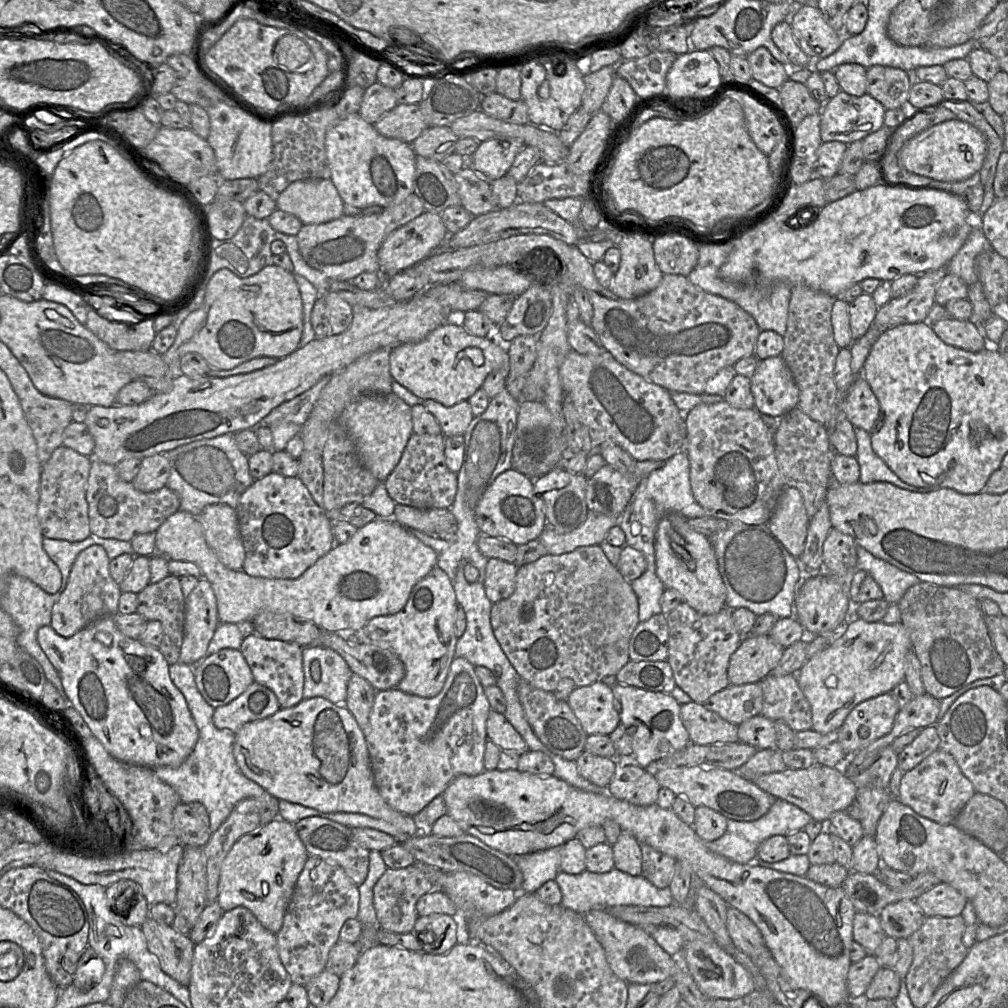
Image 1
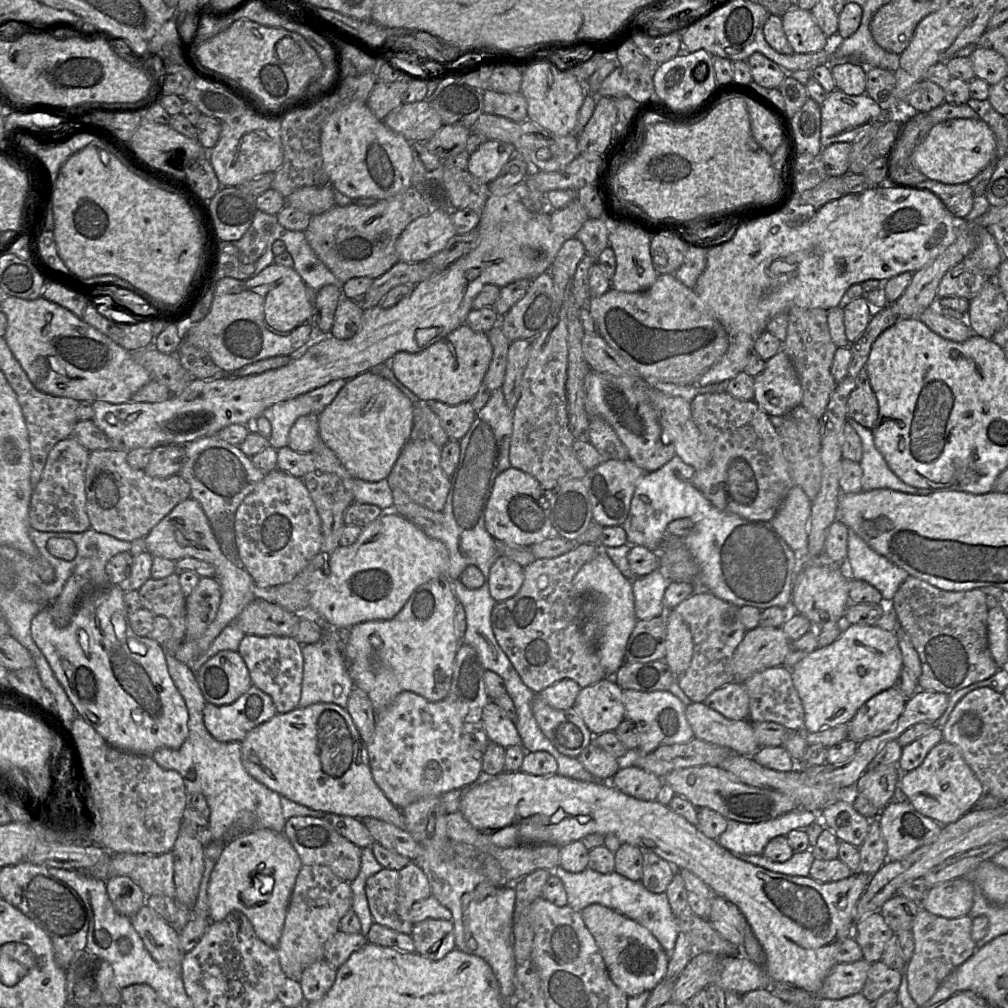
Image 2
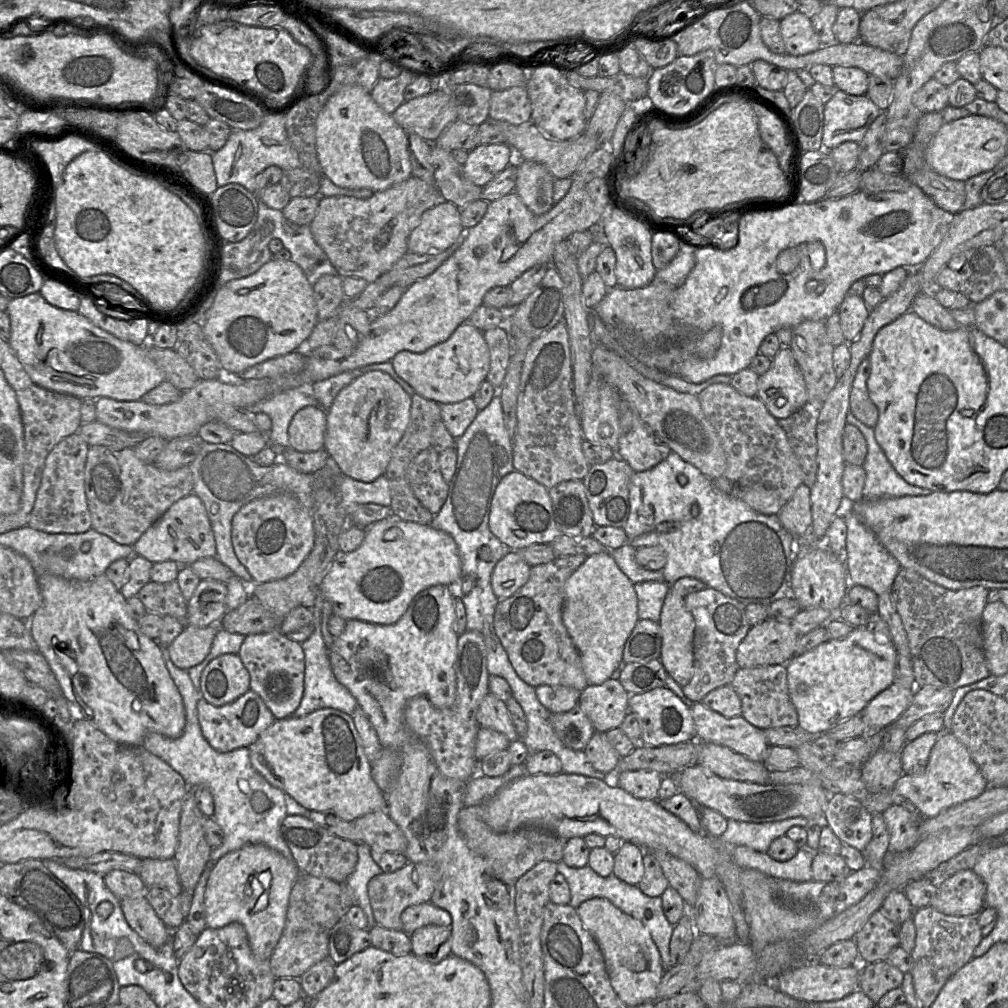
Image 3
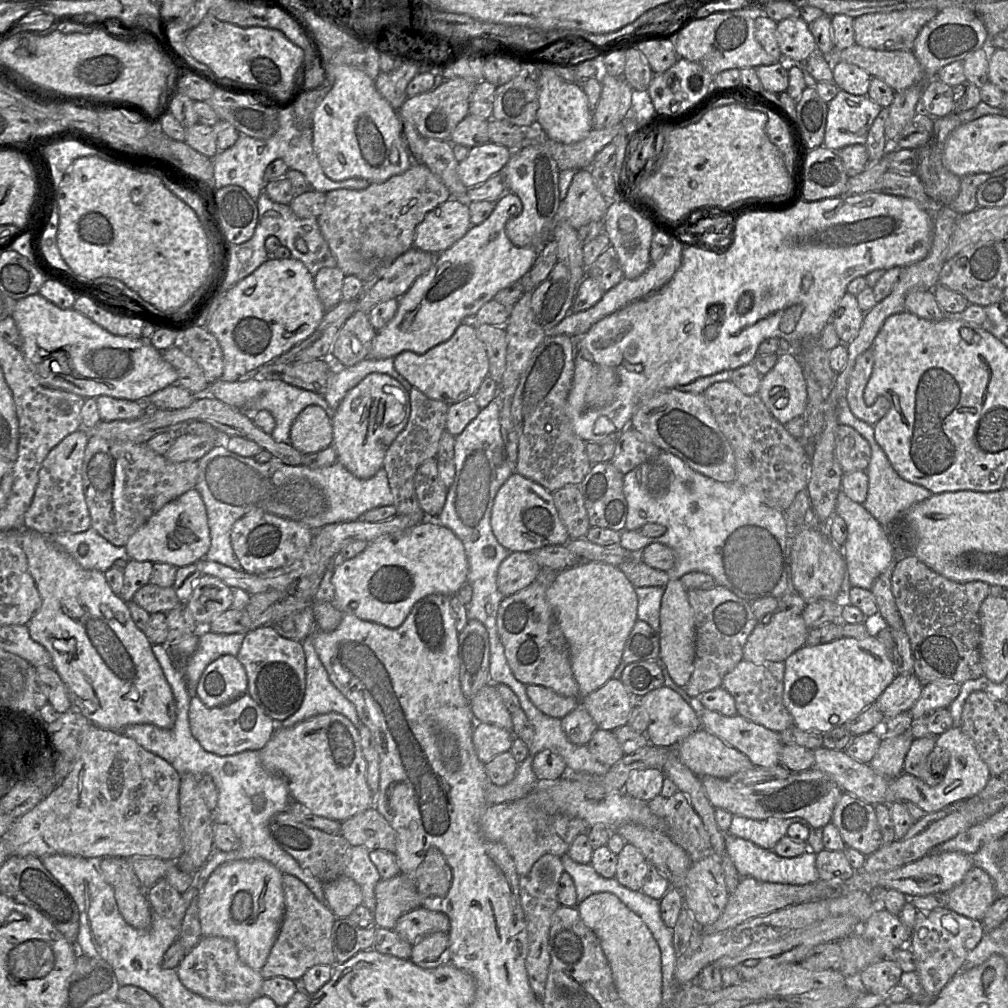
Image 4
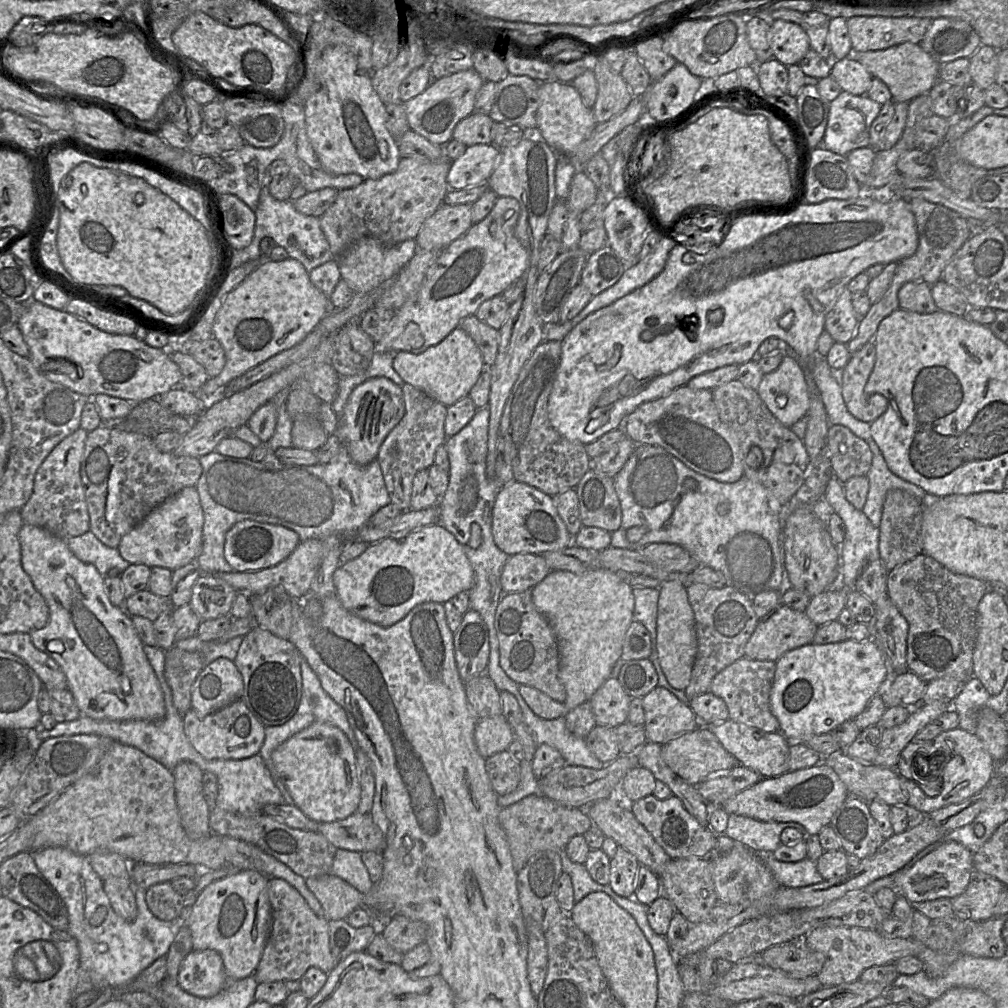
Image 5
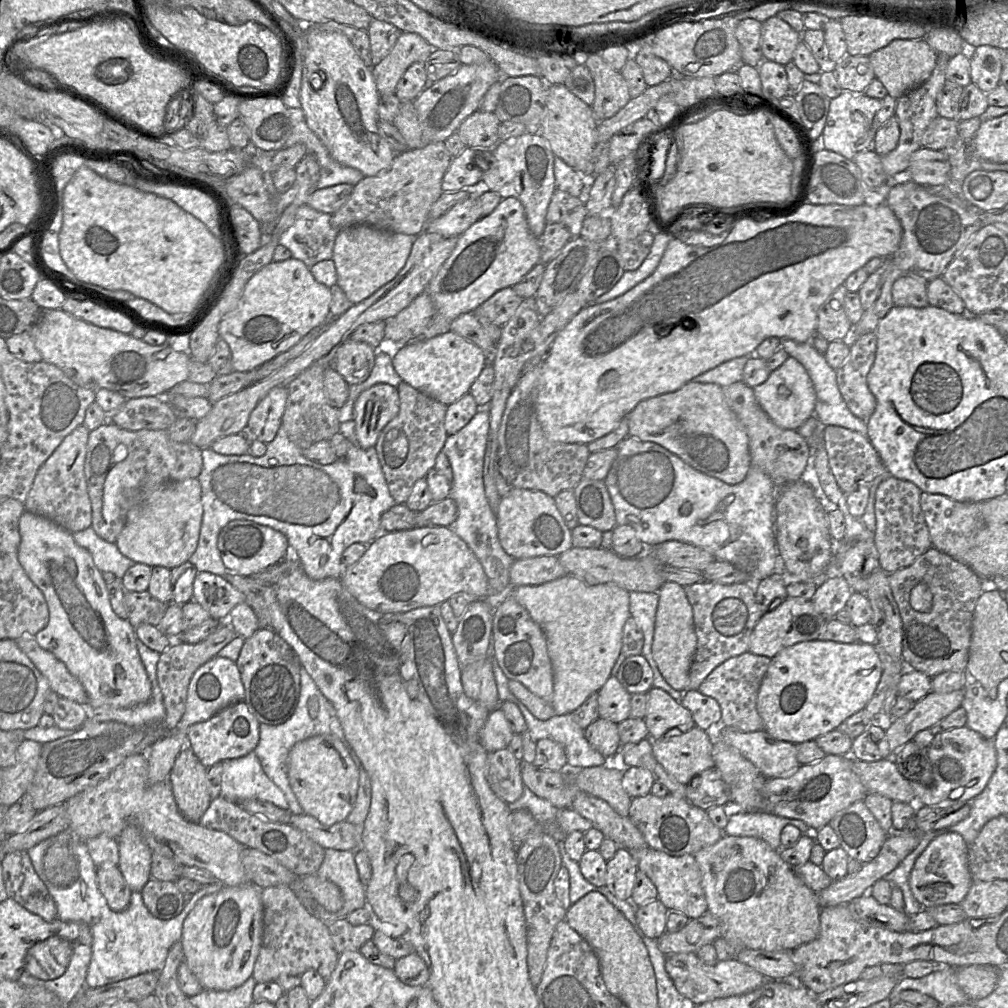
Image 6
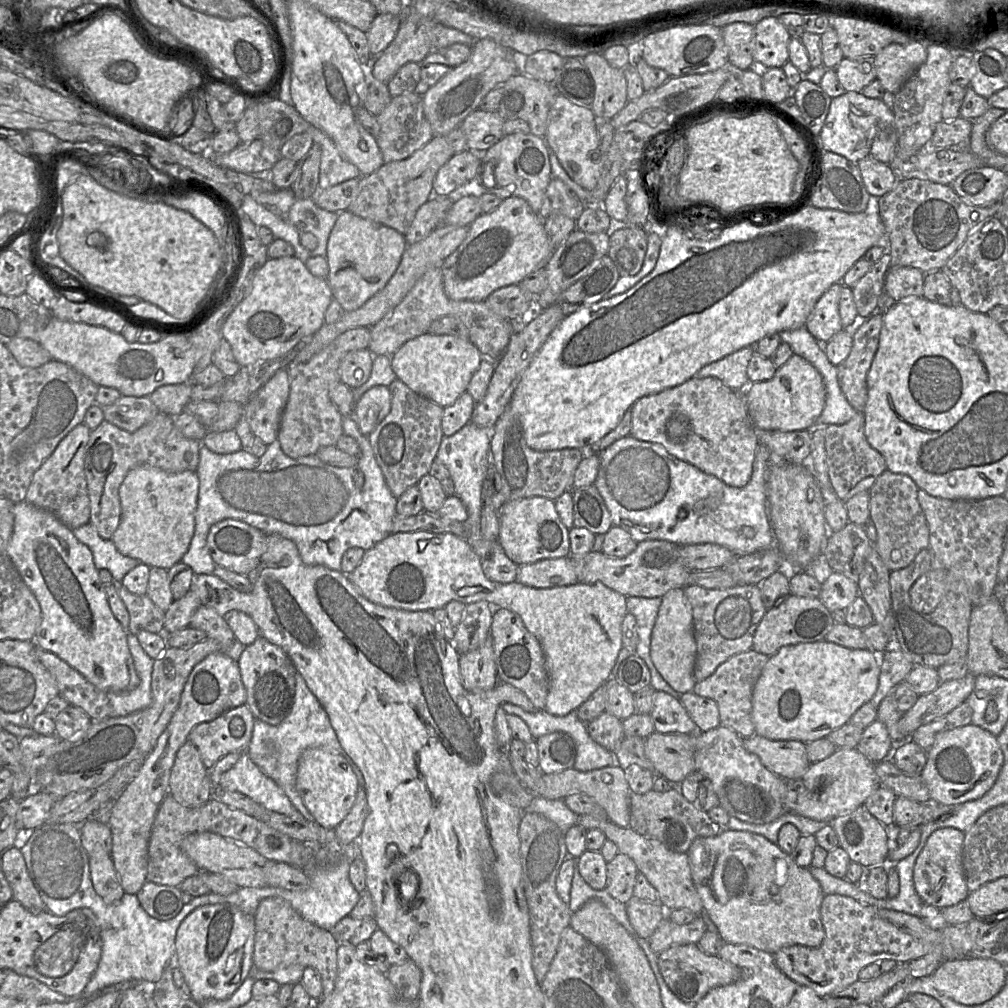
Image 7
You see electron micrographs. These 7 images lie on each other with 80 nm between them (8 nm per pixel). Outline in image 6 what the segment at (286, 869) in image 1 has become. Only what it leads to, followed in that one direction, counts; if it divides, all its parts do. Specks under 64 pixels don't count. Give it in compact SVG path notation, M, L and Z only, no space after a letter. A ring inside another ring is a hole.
M251 883L223 886L218 892L202 897L184 919L180 938L184 962L203 990L227 991L240 986L252 976L263 933L261 890Z

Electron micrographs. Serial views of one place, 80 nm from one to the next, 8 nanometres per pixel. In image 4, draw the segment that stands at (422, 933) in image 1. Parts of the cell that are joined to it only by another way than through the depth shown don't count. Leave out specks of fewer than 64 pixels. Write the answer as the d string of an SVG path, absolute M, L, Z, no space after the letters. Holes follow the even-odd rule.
M436 932L417 940L412 945L409 959L423 969L434 969L449 963L448 934Z

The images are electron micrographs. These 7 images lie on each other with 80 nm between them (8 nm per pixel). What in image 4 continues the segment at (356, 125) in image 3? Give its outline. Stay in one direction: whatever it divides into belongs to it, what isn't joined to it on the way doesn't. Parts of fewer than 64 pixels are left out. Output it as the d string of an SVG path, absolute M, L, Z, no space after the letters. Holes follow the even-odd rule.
M349 65L334 69L332 88L313 113L312 147L324 174L336 182L362 178L382 183L411 166L398 112L378 93L374 80Z

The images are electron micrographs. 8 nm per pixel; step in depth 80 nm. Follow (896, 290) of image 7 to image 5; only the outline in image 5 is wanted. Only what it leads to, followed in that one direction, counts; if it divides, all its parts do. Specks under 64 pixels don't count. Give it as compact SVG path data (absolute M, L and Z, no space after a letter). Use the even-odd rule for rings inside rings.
M910 281L898 290L899 308L927 314L937 310L931 295L931 285L922 281Z

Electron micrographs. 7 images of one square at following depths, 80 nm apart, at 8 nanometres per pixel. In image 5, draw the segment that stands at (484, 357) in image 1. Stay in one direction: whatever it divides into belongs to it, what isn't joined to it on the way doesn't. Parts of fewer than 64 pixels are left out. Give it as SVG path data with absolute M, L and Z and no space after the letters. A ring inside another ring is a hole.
M459 326L438 344L421 353L398 351L393 354L393 368L408 384L423 391L436 401L450 406L469 395L485 369L480 349L474 340Z

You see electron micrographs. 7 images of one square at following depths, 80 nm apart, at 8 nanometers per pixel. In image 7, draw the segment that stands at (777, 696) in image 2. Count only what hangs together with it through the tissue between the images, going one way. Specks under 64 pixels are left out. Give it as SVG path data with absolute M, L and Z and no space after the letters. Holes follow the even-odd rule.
M753 649L738 653L719 665L711 676L696 682L692 690L699 696L715 700L719 708L720 725L733 729L743 738L755 734L752 720L752 694L769 657Z

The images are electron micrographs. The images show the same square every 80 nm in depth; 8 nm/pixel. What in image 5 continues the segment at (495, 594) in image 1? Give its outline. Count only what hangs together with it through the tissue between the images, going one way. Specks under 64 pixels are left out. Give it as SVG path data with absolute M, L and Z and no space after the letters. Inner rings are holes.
M519 553L510 555L501 573L501 586L505 593L532 589L551 571L542 554Z

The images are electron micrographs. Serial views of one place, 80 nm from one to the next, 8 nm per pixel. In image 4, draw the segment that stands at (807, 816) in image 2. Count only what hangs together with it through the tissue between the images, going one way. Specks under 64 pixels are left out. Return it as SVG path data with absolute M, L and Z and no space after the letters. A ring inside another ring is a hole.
M733 815L727 833L751 841L761 848L772 850L777 842L786 835L788 827L795 823L811 827L805 819L800 817L755 820Z

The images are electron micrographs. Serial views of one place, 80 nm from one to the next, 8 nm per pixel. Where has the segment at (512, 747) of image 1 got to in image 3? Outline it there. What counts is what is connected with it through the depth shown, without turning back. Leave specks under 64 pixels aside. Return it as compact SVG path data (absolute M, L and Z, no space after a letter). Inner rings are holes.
M492 693L486 694L481 701L476 719L480 727L487 727L501 732L509 741L519 738L506 704Z

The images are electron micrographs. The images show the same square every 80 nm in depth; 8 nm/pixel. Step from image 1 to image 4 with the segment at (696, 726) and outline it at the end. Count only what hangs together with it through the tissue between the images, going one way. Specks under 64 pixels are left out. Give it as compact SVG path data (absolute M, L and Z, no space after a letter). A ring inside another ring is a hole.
M697 700L695 710L700 718L701 729L716 735L727 744L744 753L755 766L774 767L780 764L780 752L784 746L780 732L758 725L739 714L730 717L704 707L697 707Z

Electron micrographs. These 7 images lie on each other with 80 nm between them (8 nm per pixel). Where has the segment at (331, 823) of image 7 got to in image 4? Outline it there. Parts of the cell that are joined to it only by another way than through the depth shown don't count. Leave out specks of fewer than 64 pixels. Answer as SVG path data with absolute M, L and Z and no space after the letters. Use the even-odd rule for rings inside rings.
M331 712L317 715L290 728L277 726L269 741L258 752L263 768L285 783L291 800L304 805L317 816L343 822L374 805L374 795L367 784L367 763L361 751L358 731L341 714Z

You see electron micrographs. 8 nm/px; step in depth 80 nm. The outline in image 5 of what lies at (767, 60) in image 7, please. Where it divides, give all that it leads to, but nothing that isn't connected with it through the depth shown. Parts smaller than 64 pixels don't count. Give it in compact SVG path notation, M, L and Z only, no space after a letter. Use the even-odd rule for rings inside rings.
M771 20L771 49L773 58L785 66L798 64L810 49L809 37L800 25L782 20Z

